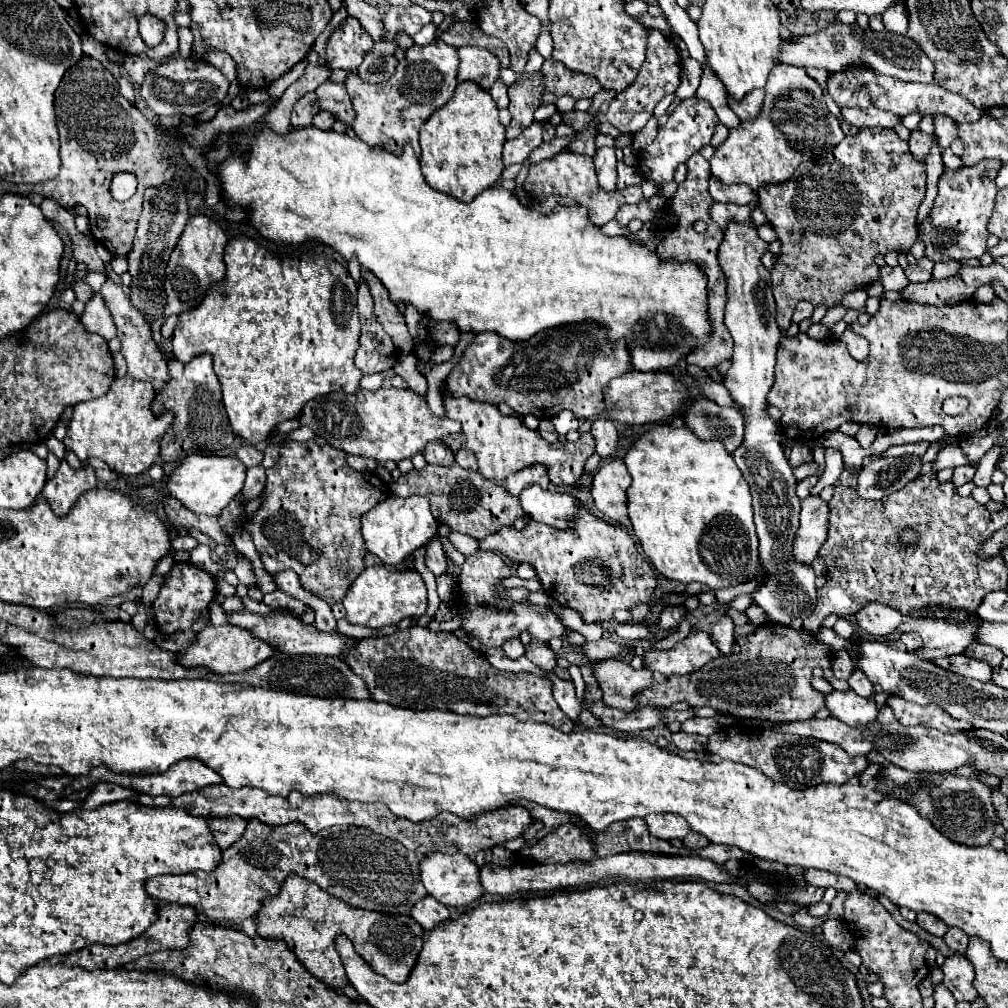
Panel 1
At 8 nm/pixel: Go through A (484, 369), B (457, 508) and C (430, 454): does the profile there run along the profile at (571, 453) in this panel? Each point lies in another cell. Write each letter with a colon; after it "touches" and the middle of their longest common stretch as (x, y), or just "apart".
A: touches (471, 398)
B: touches (489, 478)
C: touches (447, 445)

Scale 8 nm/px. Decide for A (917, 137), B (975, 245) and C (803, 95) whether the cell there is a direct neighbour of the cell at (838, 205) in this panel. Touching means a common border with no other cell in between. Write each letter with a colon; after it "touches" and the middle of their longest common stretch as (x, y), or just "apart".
A: touches (911, 154)
B: touches (916, 231)
C: touches (798, 167)

